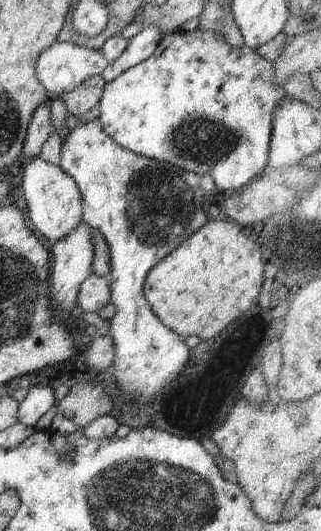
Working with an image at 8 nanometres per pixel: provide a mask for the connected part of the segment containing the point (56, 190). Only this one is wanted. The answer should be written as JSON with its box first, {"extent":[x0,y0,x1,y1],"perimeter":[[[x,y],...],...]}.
{"extent":[19,156,82,244],"perimeter":[[[37,156],[23,169],[21,186],[19,187],[20,199],[29,225],[35,232],[47,237],[51,244],[61,241],[73,232],[82,221],[82,197],[76,181],[65,173],[60,166],[43,161]]]}

